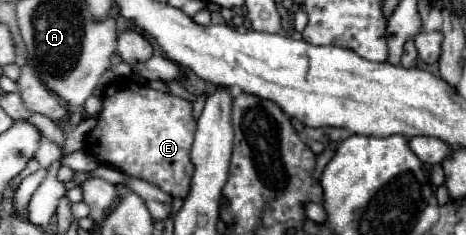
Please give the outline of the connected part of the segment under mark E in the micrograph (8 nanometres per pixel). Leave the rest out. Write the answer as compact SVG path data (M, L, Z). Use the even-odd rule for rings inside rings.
M114 80L104 88L104 108L96 128L86 136L84 150L102 164L122 170L134 178L156 184L174 198L186 198L192 182L190 150L196 132L192 102L154 90L146 84L134 86L126 80Z

